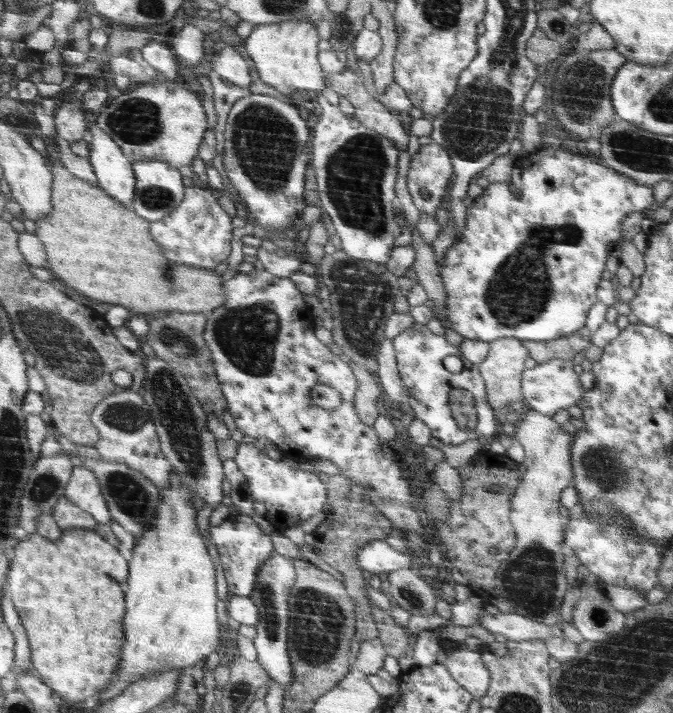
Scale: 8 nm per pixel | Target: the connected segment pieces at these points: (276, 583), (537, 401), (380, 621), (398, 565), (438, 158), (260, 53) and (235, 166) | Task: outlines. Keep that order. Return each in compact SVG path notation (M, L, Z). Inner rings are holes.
M277 551L260 565L256 573L256 586L250 594L252 602L259 609L259 621L255 624L257 636L253 640L257 650L257 661L260 666L267 670L272 681L282 684L285 688L293 681L291 660L288 654L287 628L290 620L289 615L289 593L292 584L296 580L296 571L293 559L283 557Z
M552 359L538 364L530 370L524 370L523 373L523 393L524 408L529 408L553 416L558 410L567 409L574 406L576 402L583 399L583 394L587 391L582 387L579 375L573 370L571 361Z
M372 605L371 614L375 623L378 625L380 642L386 647L388 654L395 658L402 658L408 650L406 634L404 628L392 622L392 616L381 611L379 607Z
M371 540L357 552L356 562L362 570L372 574L410 569L413 556L390 547L385 540Z
M440 143L420 147L409 165L407 187L421 214L435 215L454 173L451 155Z
M290 20L253 26L241 50L247 52L254 62L258 78L288 97L295 91L328 90L324 66L320 65L320 40L318 30L311 20Z
M250 94L234 102L227 116L224 133L223 166L226 176L236 188L249 215L257 226L258 233L268 236L273 230L290 228L302 210L304 202L304 170L308 166L309 124L302 120L298 108L284 104L276 97L262 94Z

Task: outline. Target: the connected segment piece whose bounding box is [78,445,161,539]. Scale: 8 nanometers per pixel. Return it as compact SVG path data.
M79 446L79 455L84 466L91 468L99 476L104 498L110 508L111 519L131 532L137 539L153 524L157 518L157 506L161 502L161 492L147 475L134 470L123 462L102 459L100 452L94 446Z

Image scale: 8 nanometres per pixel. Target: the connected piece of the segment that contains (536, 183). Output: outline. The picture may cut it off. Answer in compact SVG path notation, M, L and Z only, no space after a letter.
M543 145L543 149L537 157L534 157L534 161L528 168L515 167L511 172L510 181L490 183L479 197L467 205L466 224L461 239L446 251L439 266L439 275L446 291L446 311L450 317L446 322L446 329L460 333L464 339L484 341L488 344L508 337L522 342L554 341L556 338L566 337L581 330L590 306L596 302L596 290L599 290L598 282L606 268L604 262L608 258L608 252L612 250L612 244L620 238L622 220L631 212L642 211L642 208L650 206L652 202L654 202L652 186L640 184L620 171L606 168L606 165L596 164L596 161L590 160L590 156L578 158L576 154L570 153L569 149L556 149L550 145Z

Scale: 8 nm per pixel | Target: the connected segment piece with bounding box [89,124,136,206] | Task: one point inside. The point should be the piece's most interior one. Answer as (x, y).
(114, 169)

